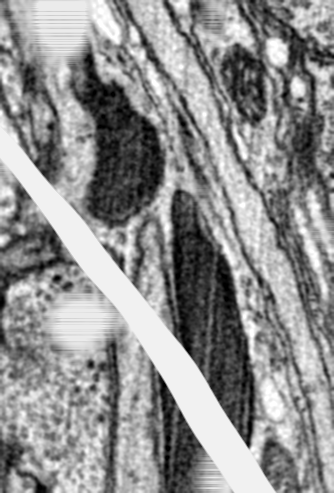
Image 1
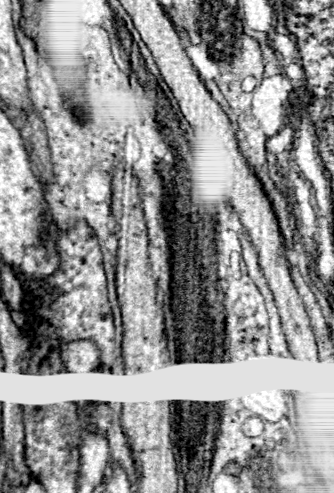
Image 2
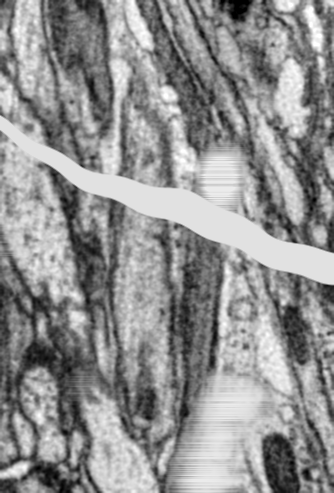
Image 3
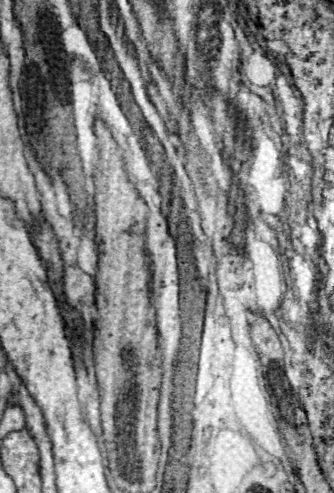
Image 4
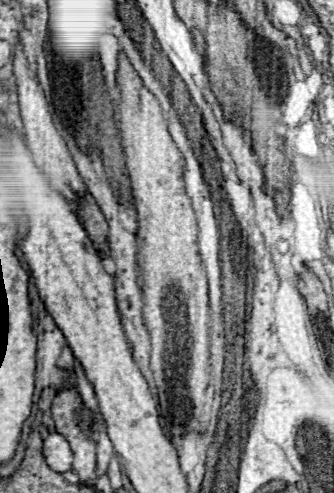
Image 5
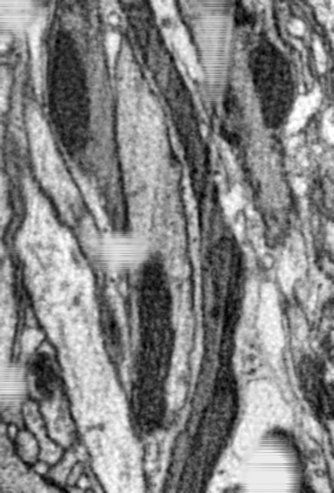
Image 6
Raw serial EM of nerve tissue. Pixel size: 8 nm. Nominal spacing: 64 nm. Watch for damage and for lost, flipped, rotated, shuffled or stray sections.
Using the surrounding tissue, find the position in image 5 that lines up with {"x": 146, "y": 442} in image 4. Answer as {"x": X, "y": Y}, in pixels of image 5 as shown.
{"x": 197, "y": 391}

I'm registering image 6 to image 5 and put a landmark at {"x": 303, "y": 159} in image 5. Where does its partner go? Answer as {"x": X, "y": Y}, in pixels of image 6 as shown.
{"x": 295, "y": 176}

